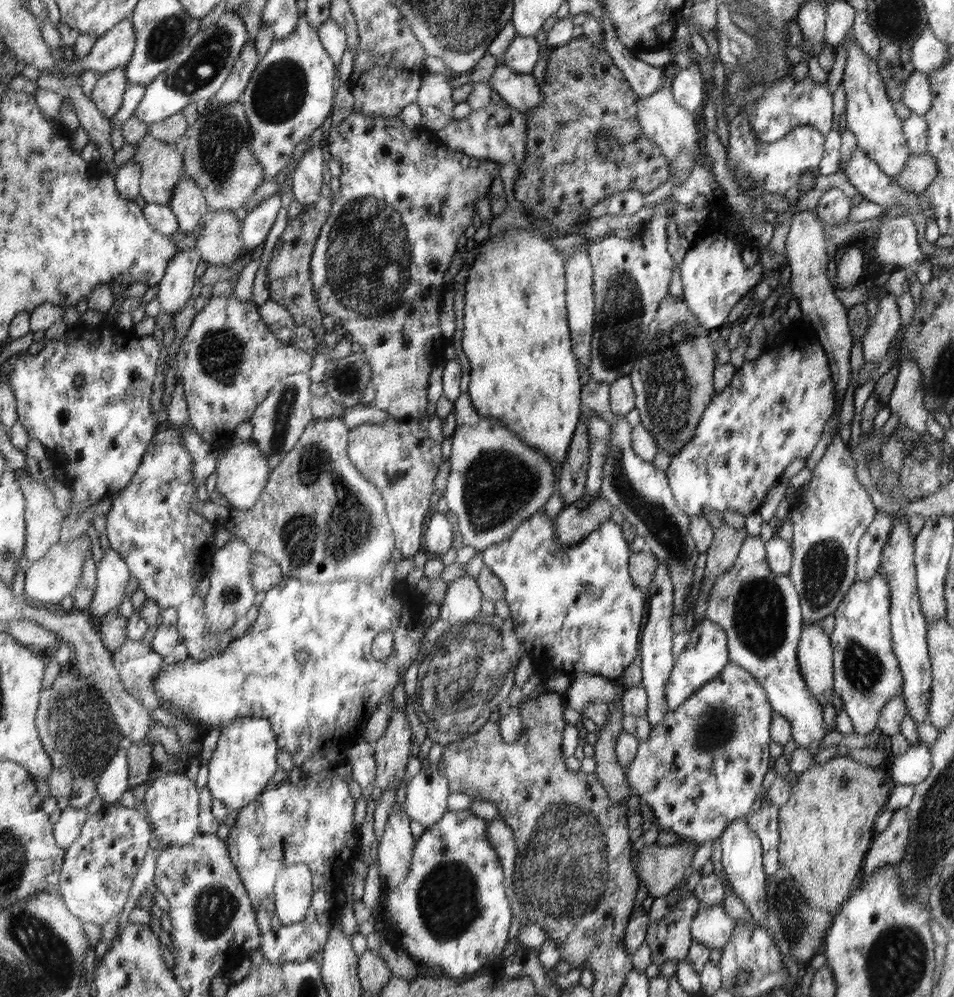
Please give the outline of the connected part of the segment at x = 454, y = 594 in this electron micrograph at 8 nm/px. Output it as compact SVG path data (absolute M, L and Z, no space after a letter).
M465 573L448 583L446 595L440 604L439 617L448 624L470 623L483 614L482 592L472 575Z

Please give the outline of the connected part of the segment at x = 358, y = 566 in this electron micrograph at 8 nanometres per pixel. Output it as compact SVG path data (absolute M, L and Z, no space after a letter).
M330 417L323 419L314 419L306 426L305 432L301 435L299 442L290 450L287 456L280 462L279 466L271 470L270 479L267 482L267 488L264 489L263 496L256 501L256 505L252 509L246 511L229 508L230 528L226 525L218 524L215 533L216 549L223 548L230 540L239 539L247 543L247 546L254 552L260 552L269 556L276 564L282 568L284 577L300 579L300 581L308 581L311 583L334 583L336 581L345 581L346 579L354 579L356 581L370 581L372 577L379 576L379 572L383 572L384 566L388 564L388 556L394 548L396 542L393 528L388 524L386 516L387 504L384 504L383 494L380 494L378 487L366 478L358 470L354 468L355 464L348 460L350 454L346 454L346 438L349 438L350 430L344 424L343 420L338 417Z

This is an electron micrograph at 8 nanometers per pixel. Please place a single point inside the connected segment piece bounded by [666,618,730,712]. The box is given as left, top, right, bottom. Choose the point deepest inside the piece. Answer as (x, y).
(706, 654)

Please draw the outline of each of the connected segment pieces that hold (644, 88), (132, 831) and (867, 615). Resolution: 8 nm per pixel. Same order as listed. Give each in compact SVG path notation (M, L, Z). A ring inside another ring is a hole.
M622 44L606 46L605 51L610 54L612 61L631 83L632 90L644 99L654 94L662 86L663 68L654 68L642 60L637 59Z
M104 804L94 814L87 811L78 839L68 847L59 882L59 896L71 914L84 923L103 926L122 913L133 880L148 853L152 829L151 821L132 807Z
M882 568L868 582L857 580L847 594L846 600L833 613L835 625L832 629L831 644L834 647L834 671L836 694L842 700L842 708L846 710L853 725L853 732L867 735L876 728L880 710L894 696L900 695L902 674L898 670L898 660L892 648L890 622L890 586L884 577Z

